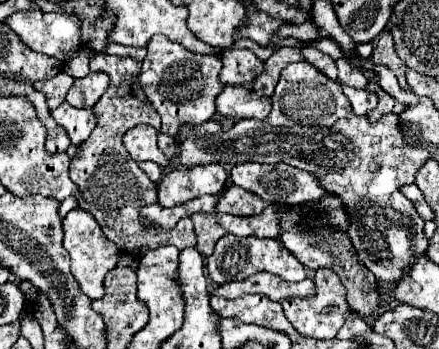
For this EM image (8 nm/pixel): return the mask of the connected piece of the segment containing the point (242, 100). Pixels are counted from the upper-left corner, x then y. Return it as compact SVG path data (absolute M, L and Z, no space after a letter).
M224 86L224 90L216 98L216 110L218 114L234 120L264 120L270 112L270 98L258 98L252 90L242 86Z

